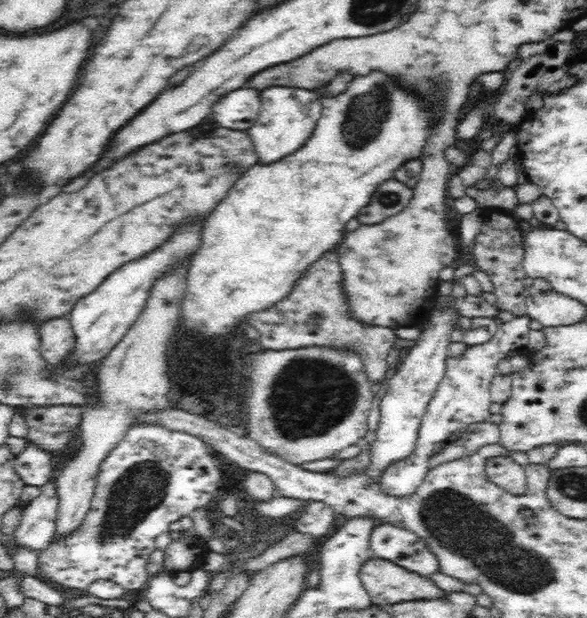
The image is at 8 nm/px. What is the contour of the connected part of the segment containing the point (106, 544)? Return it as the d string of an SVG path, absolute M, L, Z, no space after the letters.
M134 424L100 463L91 507L80 528L68 536L56 538L56 542L52 541L48 548L39 551L36 577L74 590L87 589L100 579L114 581L125 590L142 589L151 578L146 566L150 555L157 549L156 537L168 533L172 522L219 497L218 484L222 473L216 466L216 460L217 455L209 444L196 435L170 430L159 424Z

